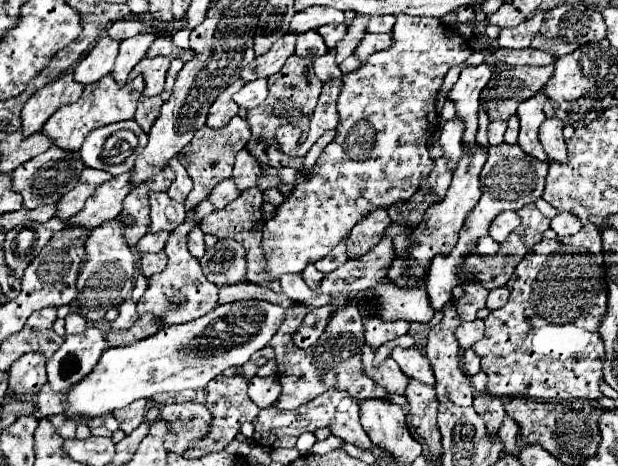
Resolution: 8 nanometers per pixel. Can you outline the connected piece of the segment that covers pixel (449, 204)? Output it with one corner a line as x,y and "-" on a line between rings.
475,145
473,153
465,153
465,147
463,147
463,155
461,155
461,161
457,163
457,169
453,173
453,181
451,181
451,185
447,189
447,195
437,205
431,205
425,211
423,221
413,231
413,241
417,241
417,243
409,251
409,257
417,259
417,263
419,263
419,265
413,265
413,275
423,277
423,273
427,271
431,259
435,255
439,255
439,253
443,253
443,255
449,253
453,249
453,245
457,243
459,229
461,229
467,213
477,205
479,195
481,195
479,173
481,173
481,169
485,165
485,157
487,157
487,149
481,147
481,145

